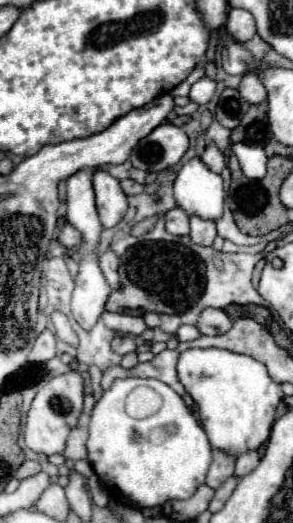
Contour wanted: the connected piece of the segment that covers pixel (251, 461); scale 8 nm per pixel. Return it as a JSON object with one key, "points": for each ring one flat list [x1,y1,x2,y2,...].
{"points":[[258,452,240,454,240,456,236,458,236,472,234,472,234,476,246,476,248,472,252,472,252,468,256,468,258,462,260,462]]}

